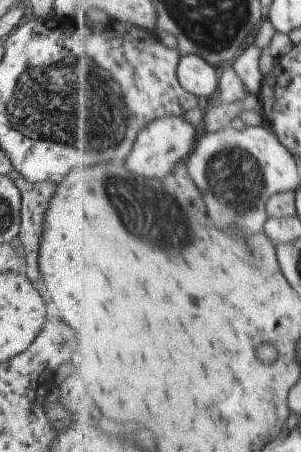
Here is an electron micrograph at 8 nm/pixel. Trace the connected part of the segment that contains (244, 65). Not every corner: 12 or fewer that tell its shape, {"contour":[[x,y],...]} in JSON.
{"contour":[[254,42],[233,64],[249,94],[261,90],[266,51]]}

